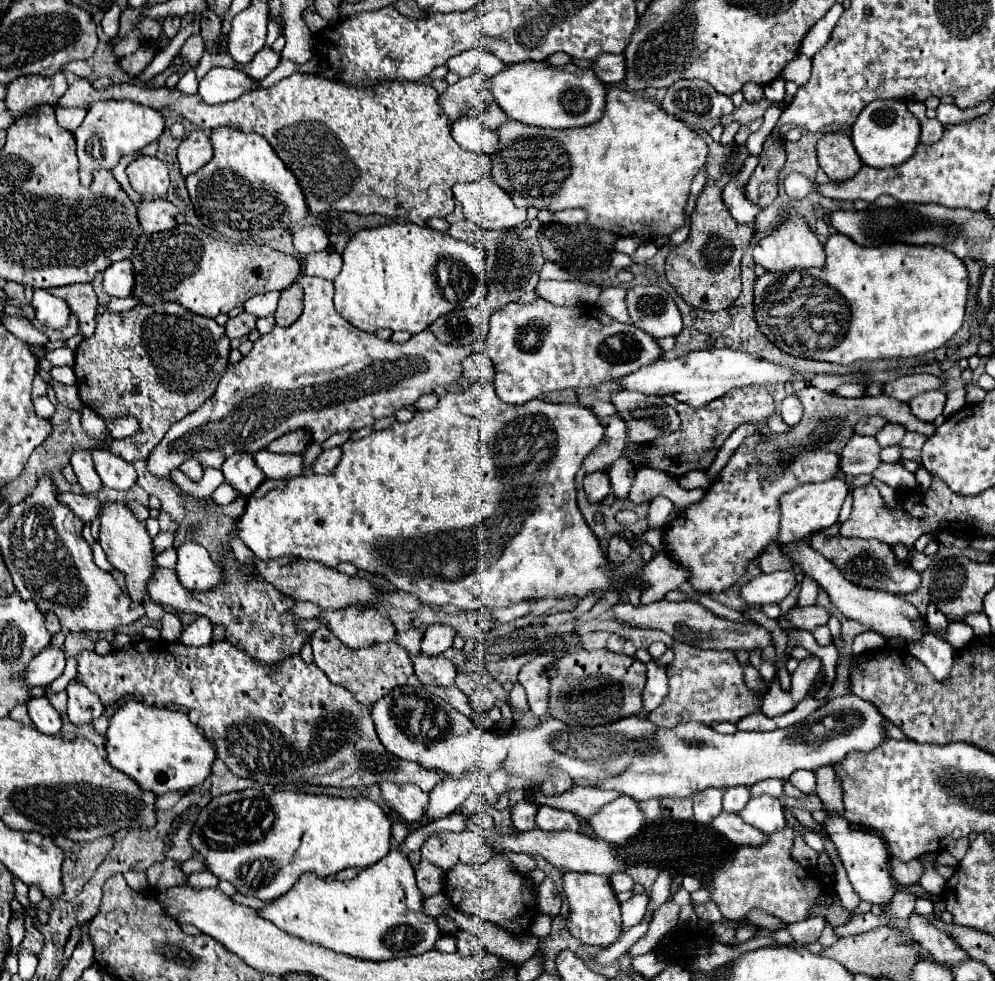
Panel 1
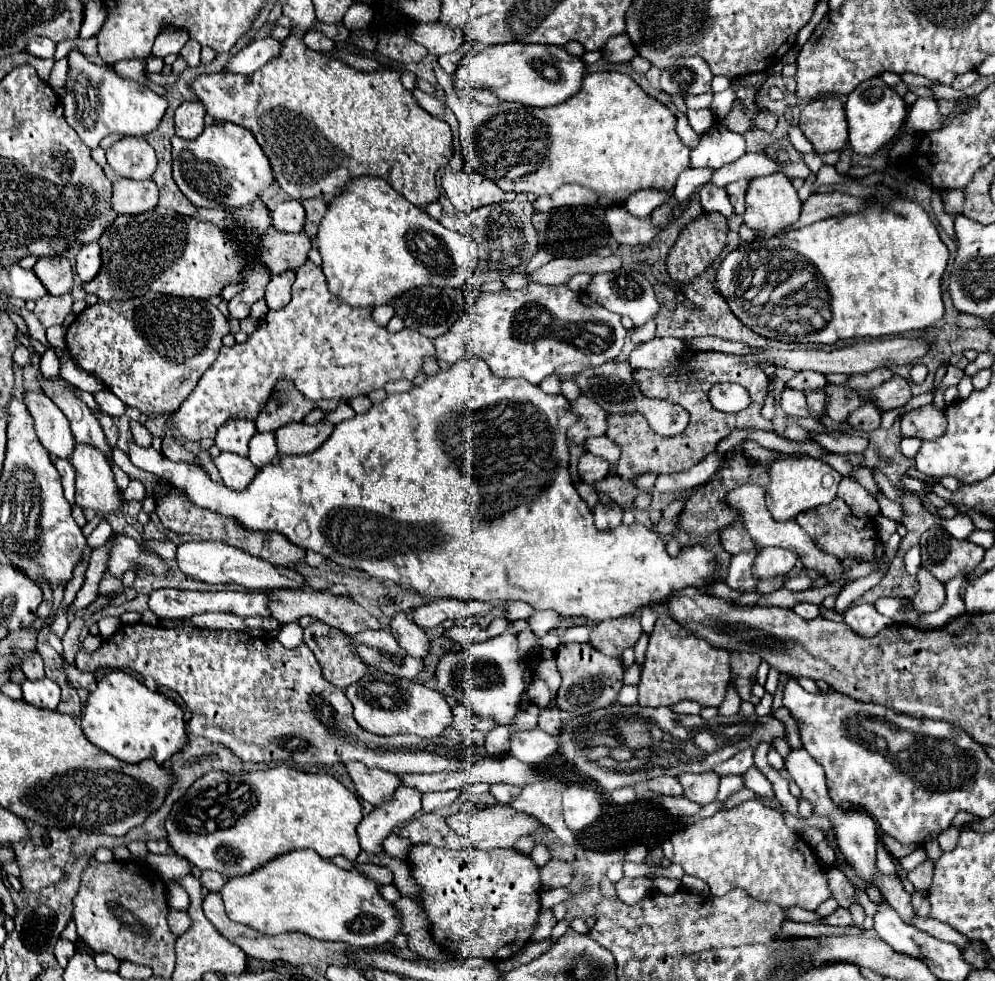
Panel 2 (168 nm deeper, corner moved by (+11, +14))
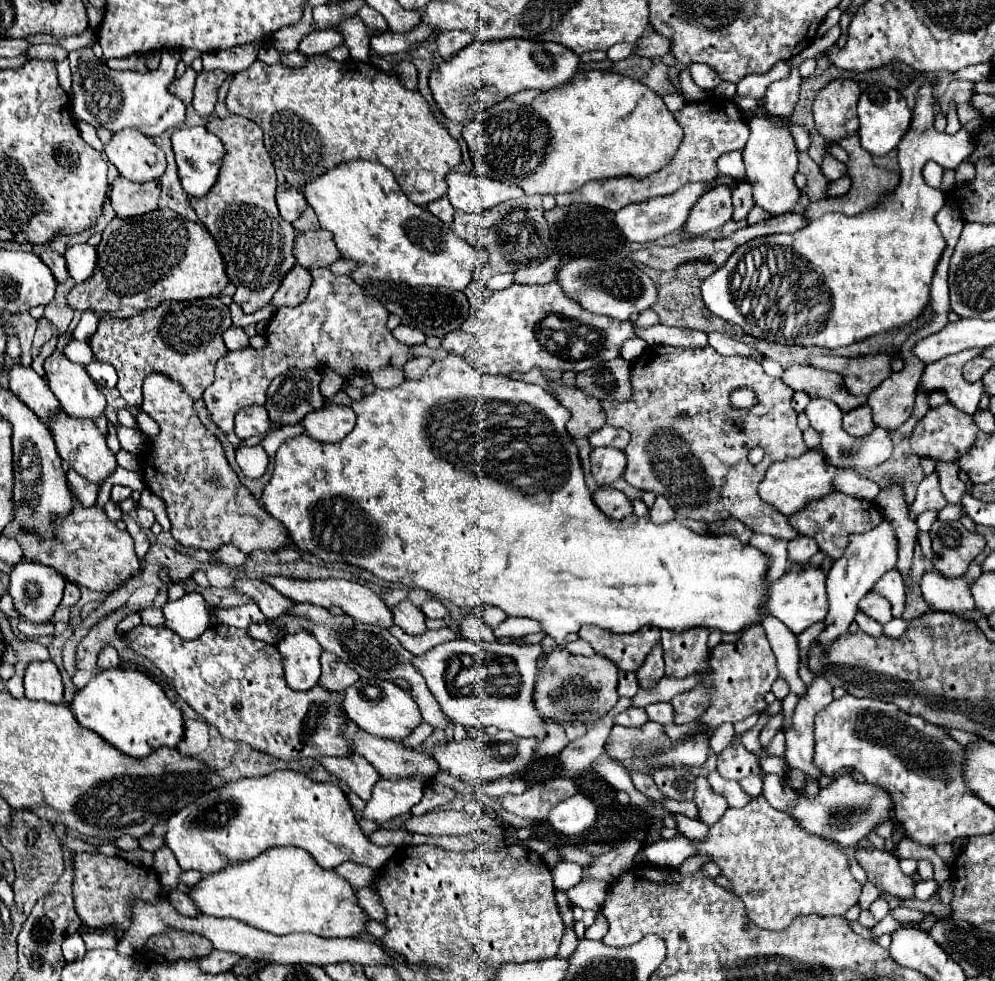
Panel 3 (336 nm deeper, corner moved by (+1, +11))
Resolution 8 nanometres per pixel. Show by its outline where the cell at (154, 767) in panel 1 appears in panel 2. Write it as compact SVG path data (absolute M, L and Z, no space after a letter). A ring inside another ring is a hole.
M123 670L105 674L97 682L95 690L89 692L89 700L81 716L81 728L89 742L129 764L153 758L163 766L173 754L181 752L189 740L183 710L167 696L149 690Z

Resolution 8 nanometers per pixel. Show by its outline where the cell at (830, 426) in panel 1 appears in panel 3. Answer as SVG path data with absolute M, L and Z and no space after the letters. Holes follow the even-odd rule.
M945 403L939 409L929 409L927 415L917 423L911 435L911 449L921 457L957 461L959 457L963 457L963 453L971 451L971 445L975 445L977 433L979 433L979 427L975 425L973 415L967 415L957 407L953 407L951 403Z

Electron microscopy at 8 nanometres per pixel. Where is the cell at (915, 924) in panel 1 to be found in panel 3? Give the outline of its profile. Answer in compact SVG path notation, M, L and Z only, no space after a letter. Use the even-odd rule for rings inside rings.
M857 849L855 859L867 873L869 883L873 883L879 891L897 895L901 899L913 897L915 885L911 877L899 869L899 859L893 853L879 851L879 849L873 849L873 851Z

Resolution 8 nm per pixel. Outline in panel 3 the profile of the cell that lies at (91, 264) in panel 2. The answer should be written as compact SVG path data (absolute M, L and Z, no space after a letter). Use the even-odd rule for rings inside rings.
M77 243L67 247L63 253L67 261L67 273L71 273L71 279L75 283L81 283L91 277L95 263L97 263L97 249L89 243Z

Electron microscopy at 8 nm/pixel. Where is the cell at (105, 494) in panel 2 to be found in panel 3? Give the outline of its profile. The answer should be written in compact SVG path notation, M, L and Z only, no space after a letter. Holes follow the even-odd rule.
M51 411L49 429L53 433L59 457L63 461L67 461L71 469L75 469L79 475L83 475L91 483L101 485L105 481L105 477L115 471L115 467L117 467L115 455L109 451L105 437L101 435L101 431L97 429L97 425L93 421L83 421L81 417L71 417L71 415L65 415L63 411Z

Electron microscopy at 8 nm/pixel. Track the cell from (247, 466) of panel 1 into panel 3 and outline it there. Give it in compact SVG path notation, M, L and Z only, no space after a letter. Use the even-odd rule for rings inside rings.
M251 407L251 409L241 409L235 417L235 433L241 439L249 439L253 435L261 435L269 429L271 421L267 417L265 407Z

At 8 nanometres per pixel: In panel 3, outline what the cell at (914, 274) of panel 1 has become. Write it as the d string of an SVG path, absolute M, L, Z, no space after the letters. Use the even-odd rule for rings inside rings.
M941 71L941 77L925 77L919 87L909 133L897 145L901 183L893 195L885 197L879 207L855 217L829 213L791 235L757 237L739 245L727 263L703 281L701 295L705 307L709 307L709 311L717 317L739 325L747 335L763 341L827 349L851 345L917 319L929 303L933 271L945 249L945 239L935 223L935 213L945 205L945 197L939 189L925 183L923 167L927 161L935 161L939 165L959 165L975 151L973 137L964 128L947 135L935 131L933 127L937 115L933 103L941 101L949 83L951 73Z

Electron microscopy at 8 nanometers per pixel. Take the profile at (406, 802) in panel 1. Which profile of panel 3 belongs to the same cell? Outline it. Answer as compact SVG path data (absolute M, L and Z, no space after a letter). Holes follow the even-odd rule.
M349 753L343 757L323 757L321 765L331 775L345 781L363 801L371 799L371 787L377 783L379 773L373 769L373 765L369 765L369 761L363 761L363 757Z

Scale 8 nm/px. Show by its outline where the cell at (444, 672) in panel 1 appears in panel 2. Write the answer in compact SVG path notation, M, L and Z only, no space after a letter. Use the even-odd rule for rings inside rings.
M397 614L391 620L391 630L395 640L399 642L399 646L413 658L425 658L429 652L429 638L427 634L411 622L411 618L407 614Z

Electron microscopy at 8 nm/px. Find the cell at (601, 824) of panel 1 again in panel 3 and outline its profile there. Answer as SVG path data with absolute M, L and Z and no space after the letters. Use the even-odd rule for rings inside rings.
M577 793L567 801L555 805L547 819L557 831L563 831L565 835L581 835L595 821L595 817L597 807L593 805L593 801Z

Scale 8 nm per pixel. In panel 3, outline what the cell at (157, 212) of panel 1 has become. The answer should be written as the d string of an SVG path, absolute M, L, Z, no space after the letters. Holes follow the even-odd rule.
M117 177L109 187L109 201L119 217L135 217L157 209L159 191L159 181L135 183L125 177Z

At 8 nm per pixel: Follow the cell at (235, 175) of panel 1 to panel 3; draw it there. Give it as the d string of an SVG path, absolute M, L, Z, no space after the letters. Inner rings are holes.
M183 127L183 129L175 129L175 133L171 135L171 145L173 145L183 189L193 197L203 197L205 193L209 193L209 189L217 181L219 167L225 155L221 141L213 133L209 133L205 127L189 127L189 129Z

